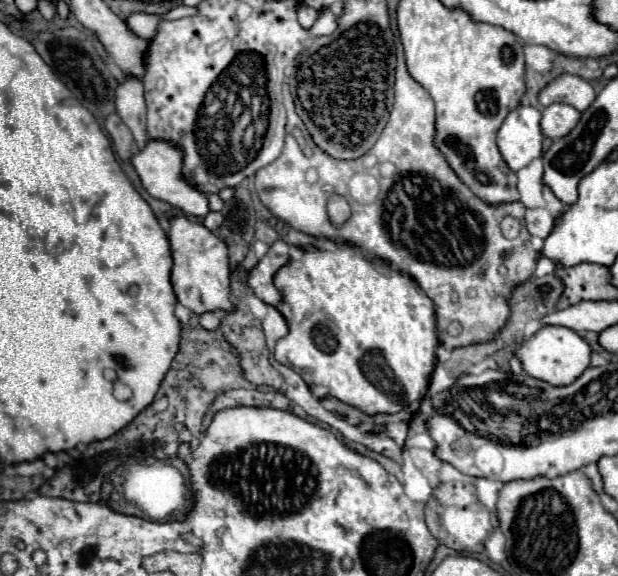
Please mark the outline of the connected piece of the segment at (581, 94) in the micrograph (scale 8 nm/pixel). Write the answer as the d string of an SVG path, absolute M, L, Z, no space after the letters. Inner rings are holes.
M561 74L553 78L545 88L539 90L541 106L563 102L583 113L589 108L589 104L593 104L593 100L595 100L593 86L587 80L573 74Z

